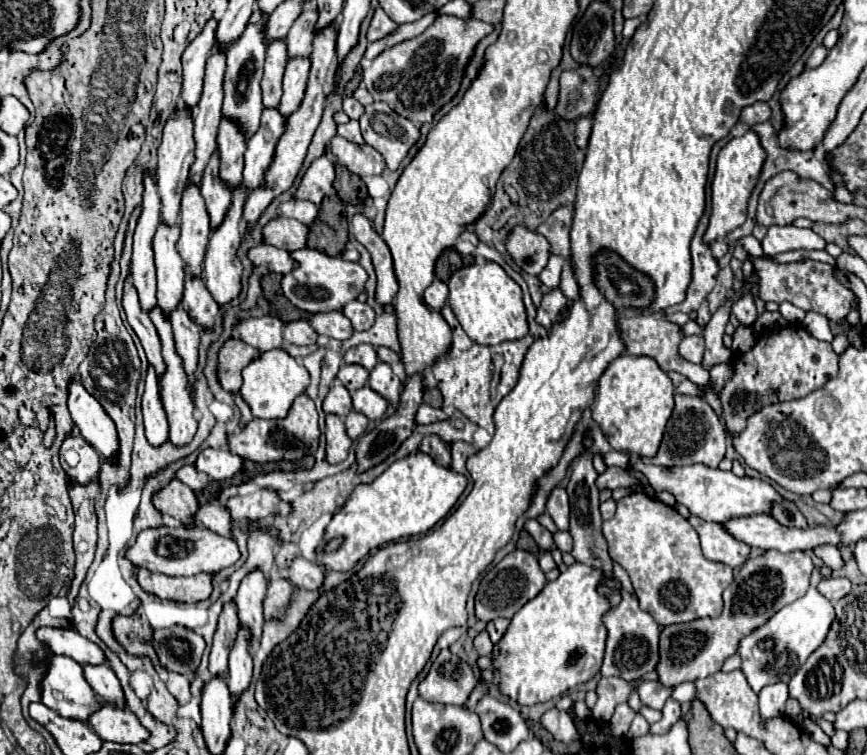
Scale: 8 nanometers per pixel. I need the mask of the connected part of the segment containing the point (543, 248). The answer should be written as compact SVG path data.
M513 229L507 241L507 251L515 259L515 263L527 271L529 275L539 275L549 259L549 243L543 235L527 231L527 229Z

